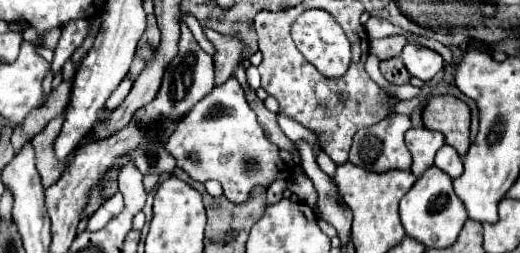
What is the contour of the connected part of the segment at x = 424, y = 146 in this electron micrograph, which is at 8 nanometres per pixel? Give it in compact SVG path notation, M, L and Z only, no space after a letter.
M411 128L405 132L405 144L413 154L411 172L419 178L427 168L433 166L433 158L437 150L445 144L445 136L441 132L431 132L427 128Z

